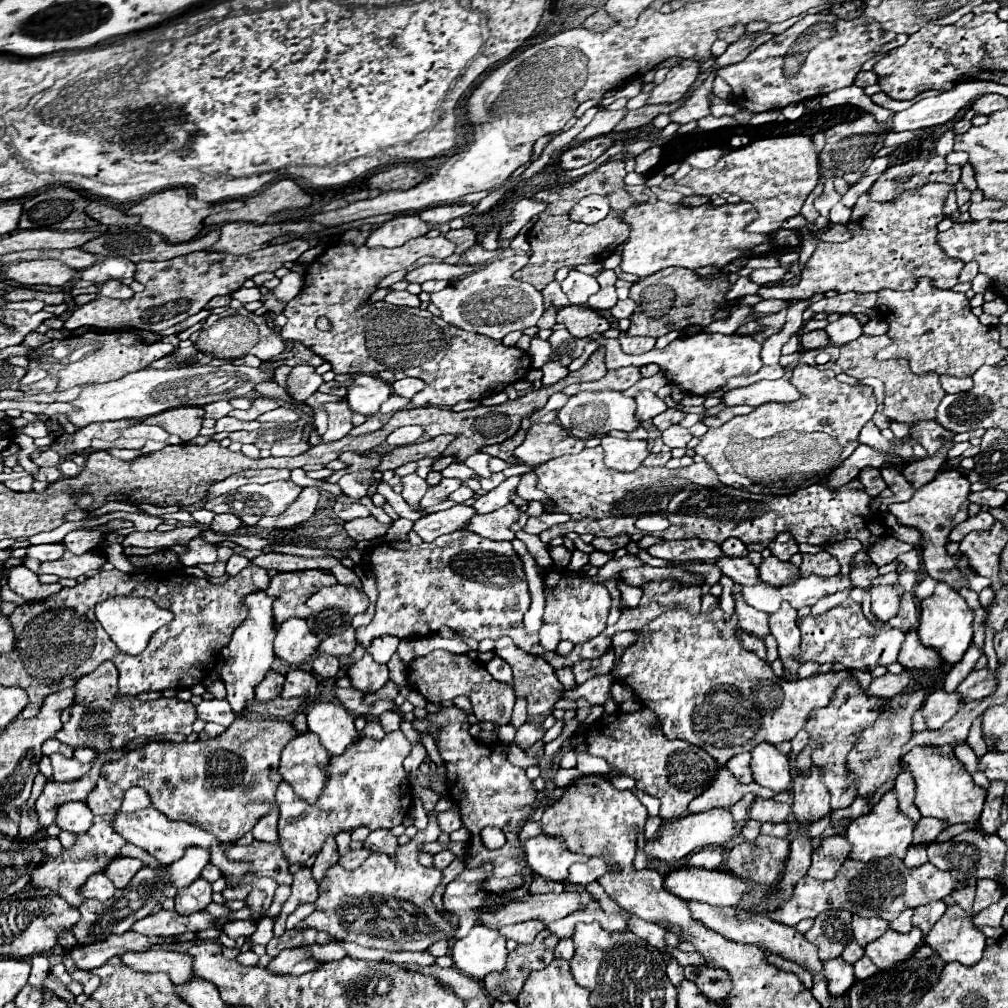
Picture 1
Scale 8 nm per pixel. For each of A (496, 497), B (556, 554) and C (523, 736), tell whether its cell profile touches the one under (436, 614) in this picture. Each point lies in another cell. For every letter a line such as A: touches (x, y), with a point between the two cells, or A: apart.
A: apart
B: apart
C: apart

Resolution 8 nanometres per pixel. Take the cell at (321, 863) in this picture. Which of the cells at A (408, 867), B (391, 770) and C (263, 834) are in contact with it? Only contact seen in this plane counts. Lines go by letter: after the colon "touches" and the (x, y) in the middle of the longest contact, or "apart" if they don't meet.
A: touches (326, 871)
B: touches (324, 842)
C: apart

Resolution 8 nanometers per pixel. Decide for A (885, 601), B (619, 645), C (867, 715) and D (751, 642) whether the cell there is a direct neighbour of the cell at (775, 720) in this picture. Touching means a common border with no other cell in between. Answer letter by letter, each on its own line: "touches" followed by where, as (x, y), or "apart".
A: apart
B: touches (629, 645)
C: touches (828, 702)
D: touches (745, 647)

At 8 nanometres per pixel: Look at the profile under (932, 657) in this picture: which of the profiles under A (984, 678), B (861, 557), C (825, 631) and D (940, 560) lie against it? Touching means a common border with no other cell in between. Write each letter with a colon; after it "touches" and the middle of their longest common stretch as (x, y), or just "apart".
A: apart
B: apart
C: touches (900, 646)
D: apart

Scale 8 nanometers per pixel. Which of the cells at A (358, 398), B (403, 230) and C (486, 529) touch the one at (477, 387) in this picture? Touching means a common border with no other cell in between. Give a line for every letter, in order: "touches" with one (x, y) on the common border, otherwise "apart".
A: touches (365, 373)
B: touches (394, 247)
C: apart

